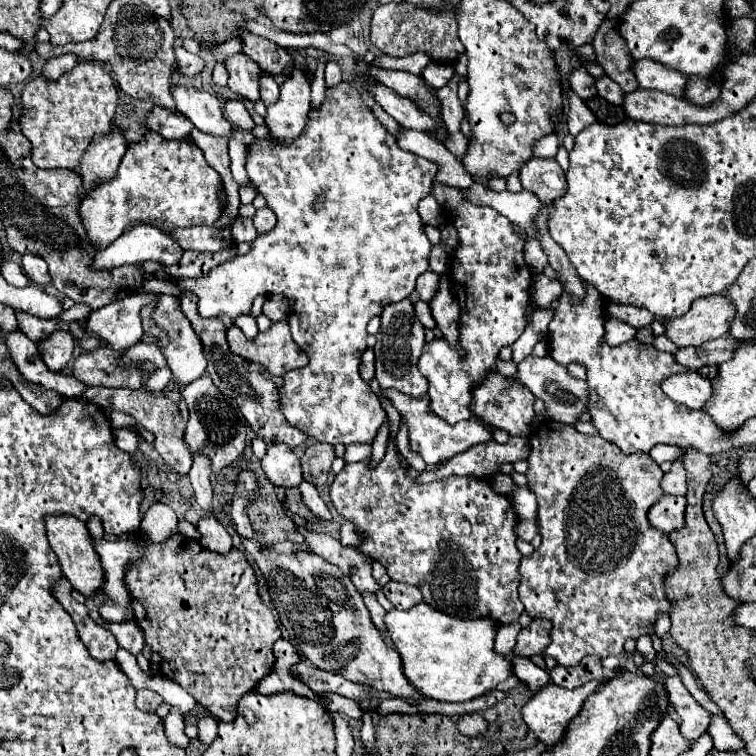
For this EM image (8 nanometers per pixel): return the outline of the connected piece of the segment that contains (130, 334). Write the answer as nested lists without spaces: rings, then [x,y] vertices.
[[[133,293],[113,305],[91,311],[85,329],[113,349],[127,349],[145,333],[141,325],[141,309],[153,305],[159,297],[161,293]]]

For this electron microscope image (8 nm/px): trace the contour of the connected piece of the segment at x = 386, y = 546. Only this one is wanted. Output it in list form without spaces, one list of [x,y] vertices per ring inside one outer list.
[[[389,437],[387,439],[387,451],[385,451],[385,457],[375,465],[375,467],[369,467],[369,459],[365,461],[359,461],[359,463],[345,463],[343,471],[339,471],[335,475],[335,481],[331,485],[331,501],[335,505],[335,509],[351,523],[355,523],[361,531],[367,533],[367,541],[363,543],[363,553],[373,559],[373,561],[379,561],[389,577],[393,581],[403,581],[403,583],[409,583],[409,585],[415,585],[419,587],[419,591],[423,593],[423,601],[429,603],[431,607],[439,609],[439,611],[445,611],[449,615],[457,615],[457,617],[495,617],[497,621],[501,621],[503,625],[507,623],[513,623],[519,619],[519,615],[523,613],[523,605],[519,601],[519,593],[517,593],[517,587],[519,587],[519,561],[521,561],[521,553],[515,545],[515,525],[517,525],[517,513],[513,511],[513,505],[511,501],[497,493],[491,485],[491,481],[487,477],[475,477],[475,475],[449,475],[445,479],[437,479],[437,481],[431,481],[431,483],[417,483],[415,479],[409,477],[409,467],[403,467],[401,461],[399,461],[399,449],[397,449],[397,441],[395,437]]]

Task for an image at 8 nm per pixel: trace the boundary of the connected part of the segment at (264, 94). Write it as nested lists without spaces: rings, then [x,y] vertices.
[[[261,73],[259,75],[259,93],[261,93],[261,101],[265,105],[271,105],[277,101],[279,97],[279,85],[275,83],[275,79],[267,73]]]

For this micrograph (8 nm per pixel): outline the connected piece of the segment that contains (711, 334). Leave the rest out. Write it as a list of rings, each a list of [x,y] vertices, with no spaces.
[[[709,295],[693,301],[691,309],[665,323],[667,337],[677,347],[697,347],[705,341],[713,341],[729,333],[733,317],[737,315],[735,305],[725,295]]]

